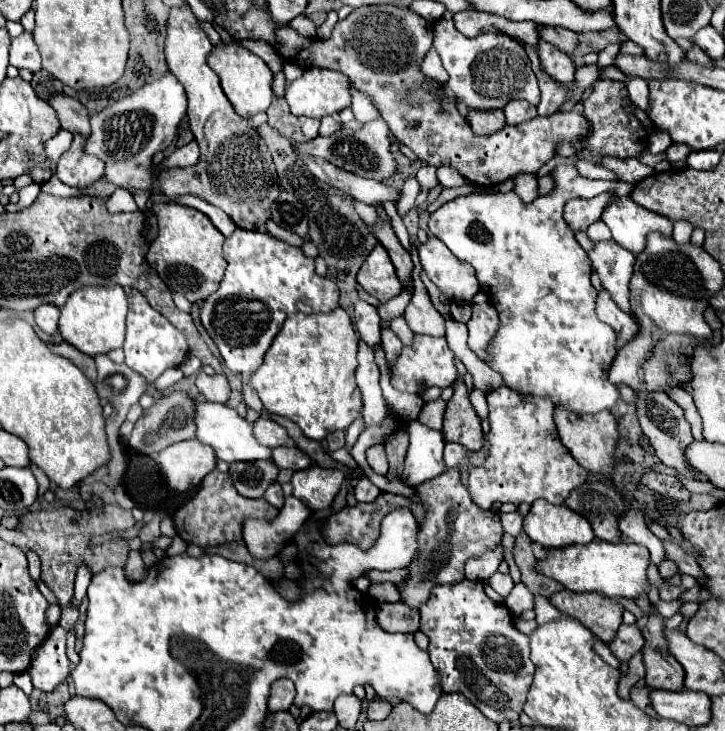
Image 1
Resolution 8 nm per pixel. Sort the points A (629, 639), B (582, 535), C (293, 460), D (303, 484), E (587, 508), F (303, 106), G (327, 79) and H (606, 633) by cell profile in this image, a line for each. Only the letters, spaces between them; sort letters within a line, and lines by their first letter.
A
B
C
D
E
F G
H

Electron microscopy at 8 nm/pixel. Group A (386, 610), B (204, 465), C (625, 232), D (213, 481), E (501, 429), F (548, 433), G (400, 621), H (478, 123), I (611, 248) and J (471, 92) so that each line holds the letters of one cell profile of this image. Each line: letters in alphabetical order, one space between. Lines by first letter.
A G
B
C
D
E F
H
I
J

